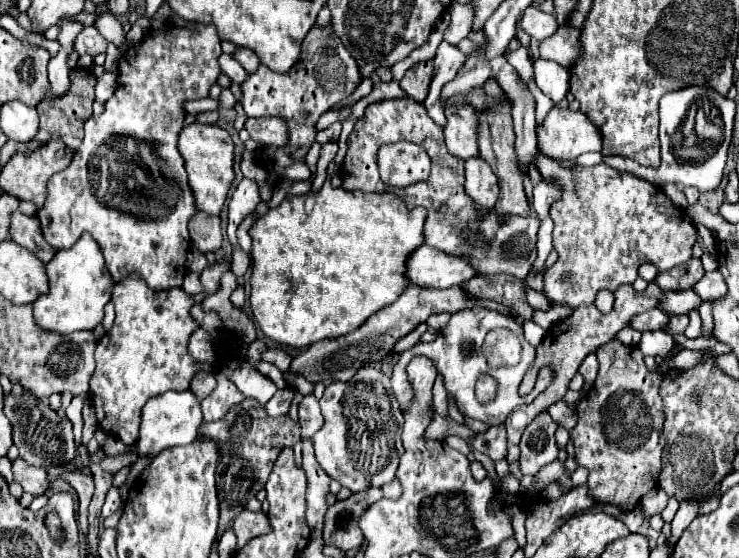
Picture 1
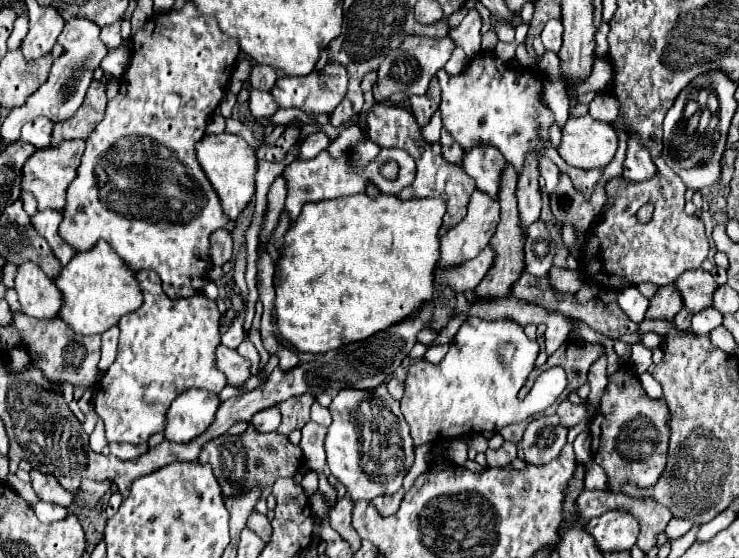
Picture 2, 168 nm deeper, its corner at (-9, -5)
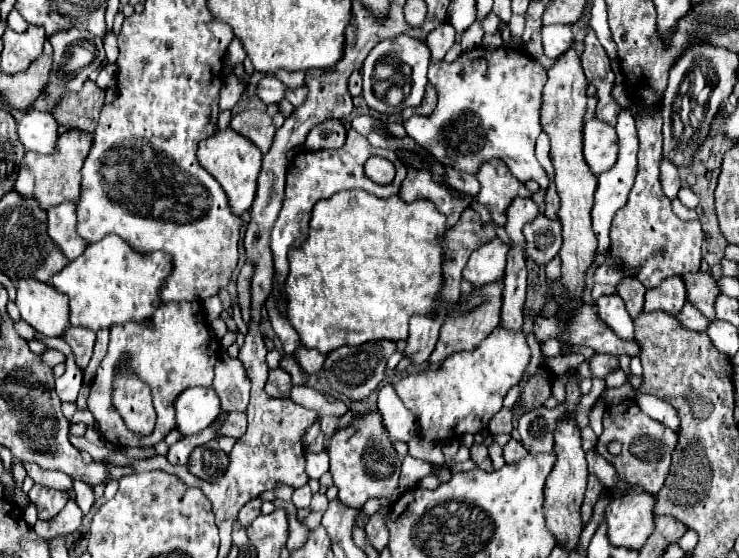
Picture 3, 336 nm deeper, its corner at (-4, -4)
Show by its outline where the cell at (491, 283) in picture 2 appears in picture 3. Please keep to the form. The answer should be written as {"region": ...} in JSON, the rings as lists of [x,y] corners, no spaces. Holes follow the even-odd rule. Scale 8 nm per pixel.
{"region":[[[502,281],[494,283],[494,285],[486,285],[482,289],[476,289],[476,293],[480,293],[486,303],[480,305],[474,311],[466,311],[466,313],[454,313],[446,319],[446,323],[440,329],[438,335],[438,345],[432,351],[428,363],[442,363],[446,357],[450,357],[452,353],[460,353],[460,351],[472,351],[476,349],[496,327],[498,327],[498,319],[500,319],[500,307],[502,307]]]}

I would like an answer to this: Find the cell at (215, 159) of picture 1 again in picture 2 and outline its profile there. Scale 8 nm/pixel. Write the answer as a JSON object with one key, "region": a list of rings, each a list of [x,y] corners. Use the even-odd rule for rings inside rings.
{"region":[[[211,134],[205,136],[197,142],[197,160],[209,178],[211,186],[215,188],[223,212],[231,218],[237,220],[239,212],[249,204],[249,200],[255,194],[255,172],[257,172],[257,156],[255,150],[237,134]]]}

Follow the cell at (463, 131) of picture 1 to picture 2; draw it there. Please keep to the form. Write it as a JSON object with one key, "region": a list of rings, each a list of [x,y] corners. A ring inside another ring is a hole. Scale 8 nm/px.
{"region":[[[475,146],[475,150],[469,150],[463,154],[463,170],[475,180],[477,188],[497,198],[499,190],[499,174],[505,168],[505,158],[495,150],[493,146]]]}

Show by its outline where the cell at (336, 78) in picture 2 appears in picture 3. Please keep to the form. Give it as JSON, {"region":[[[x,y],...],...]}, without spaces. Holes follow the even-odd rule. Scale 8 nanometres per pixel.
{"region":[[[300,87],[300,89],[286,89],[286,99],[294,105],[294,107],[298,107],[298,105],[302,105],[302,101],[306,99],[306,87]]]}

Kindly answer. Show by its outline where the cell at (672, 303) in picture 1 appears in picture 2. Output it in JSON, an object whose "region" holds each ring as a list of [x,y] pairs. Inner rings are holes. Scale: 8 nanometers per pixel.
{"region":[[[709,306],[707,310],[693,314],[693,332],[695,334],[709,334],[713,328],[717,328],[721,324],[721,320],[723,320],[723,316],[719,314],[719,310]]]}

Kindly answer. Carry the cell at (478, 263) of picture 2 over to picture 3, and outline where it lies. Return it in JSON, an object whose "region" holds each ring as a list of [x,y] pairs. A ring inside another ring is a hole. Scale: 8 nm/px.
{"region":[[[498,237],[480,245],[470,255],[464,267],[464,279],[468,279],[476,289],[504,279],[508,251],[510,251],[510,245]]]}

